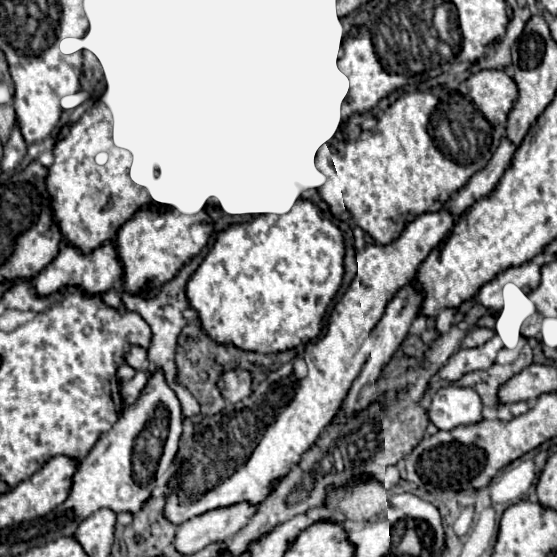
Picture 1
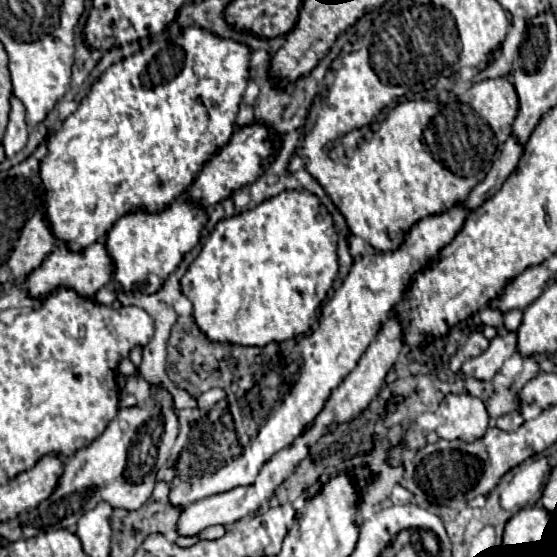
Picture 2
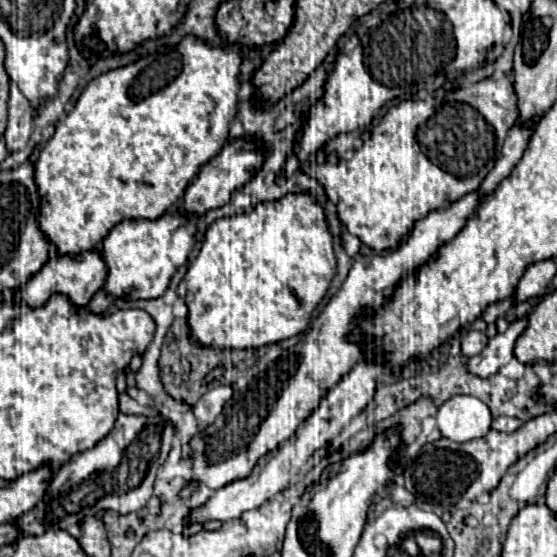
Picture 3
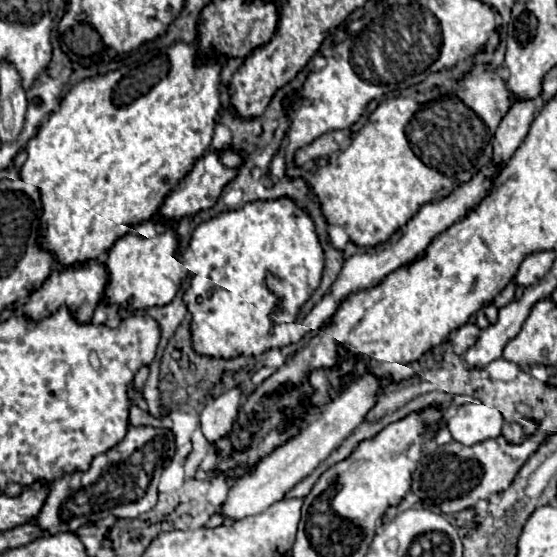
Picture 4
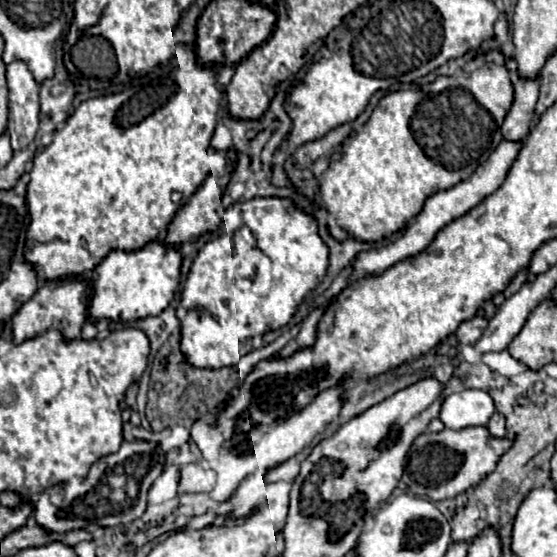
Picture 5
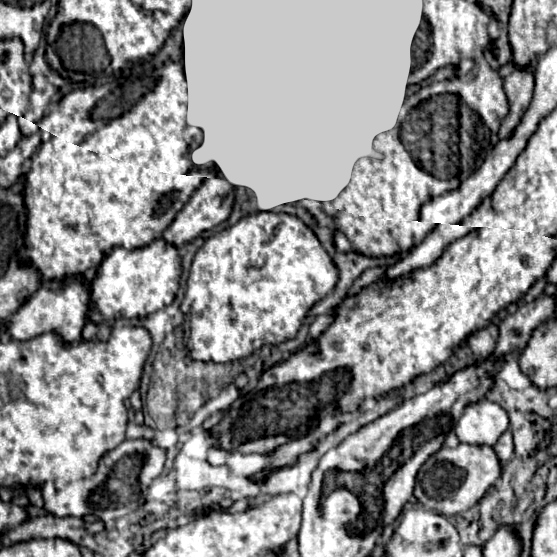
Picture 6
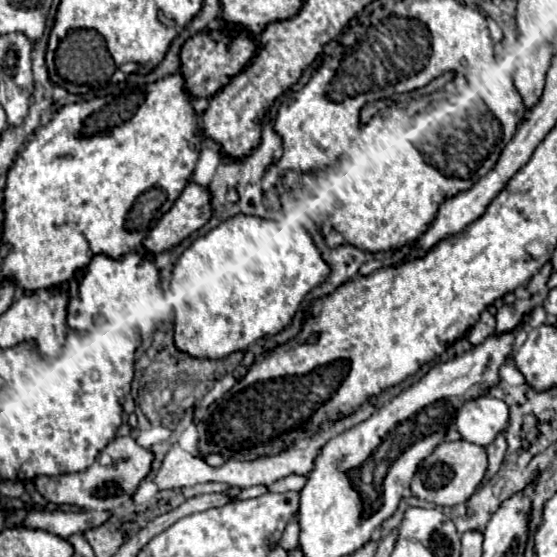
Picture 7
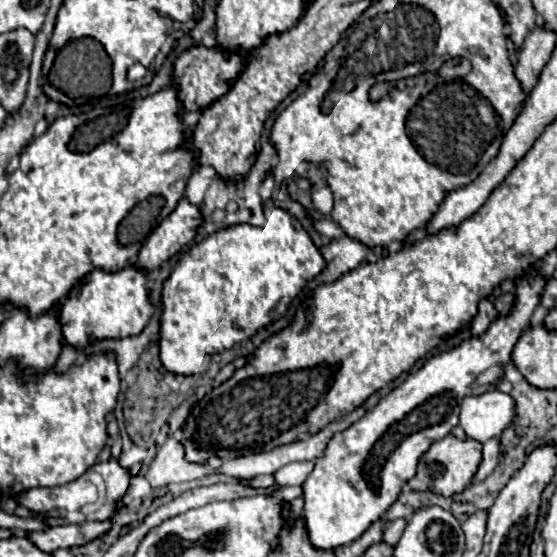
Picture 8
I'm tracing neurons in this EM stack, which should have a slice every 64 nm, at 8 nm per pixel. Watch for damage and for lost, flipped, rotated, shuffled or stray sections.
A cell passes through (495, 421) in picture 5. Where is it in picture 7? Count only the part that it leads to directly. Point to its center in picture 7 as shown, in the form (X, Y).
(496, 450)

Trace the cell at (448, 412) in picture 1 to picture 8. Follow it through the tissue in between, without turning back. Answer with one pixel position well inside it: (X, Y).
(486, 417)

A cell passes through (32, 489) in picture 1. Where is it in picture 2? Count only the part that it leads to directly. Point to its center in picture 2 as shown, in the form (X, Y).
(32, 488)

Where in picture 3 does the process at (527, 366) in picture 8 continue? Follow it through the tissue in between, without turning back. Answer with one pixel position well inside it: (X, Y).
(552, 330)

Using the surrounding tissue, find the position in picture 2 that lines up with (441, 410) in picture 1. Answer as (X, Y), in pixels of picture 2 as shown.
(443, 419)

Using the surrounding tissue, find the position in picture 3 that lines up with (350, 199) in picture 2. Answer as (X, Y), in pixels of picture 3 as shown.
(350, 199)

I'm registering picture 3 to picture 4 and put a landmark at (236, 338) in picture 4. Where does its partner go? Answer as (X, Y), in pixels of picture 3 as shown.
(227, 334)

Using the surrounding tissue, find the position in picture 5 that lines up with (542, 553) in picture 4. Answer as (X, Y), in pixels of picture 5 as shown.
(530, 538)

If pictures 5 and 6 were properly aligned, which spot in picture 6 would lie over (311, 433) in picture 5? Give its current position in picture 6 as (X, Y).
(323, 446)

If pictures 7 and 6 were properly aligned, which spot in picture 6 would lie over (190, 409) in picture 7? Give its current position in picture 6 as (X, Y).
(194, 415)

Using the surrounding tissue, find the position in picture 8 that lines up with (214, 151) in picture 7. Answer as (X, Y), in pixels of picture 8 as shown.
(214, 158)

